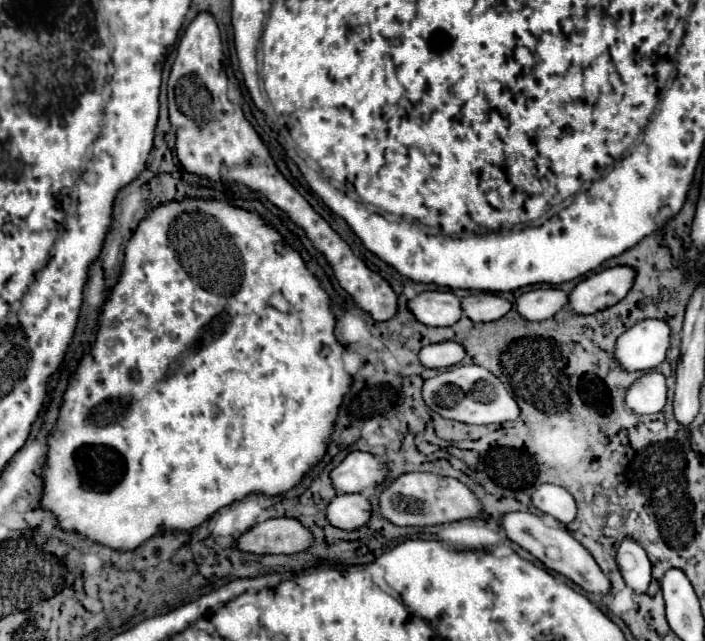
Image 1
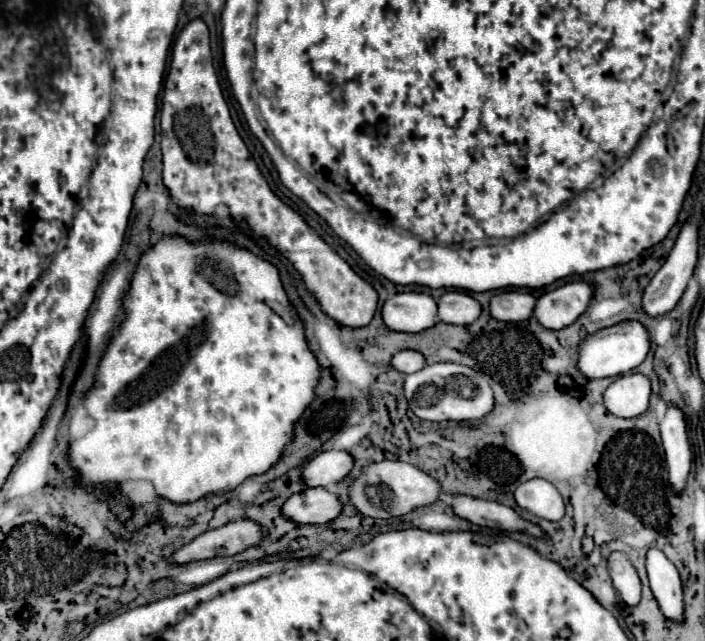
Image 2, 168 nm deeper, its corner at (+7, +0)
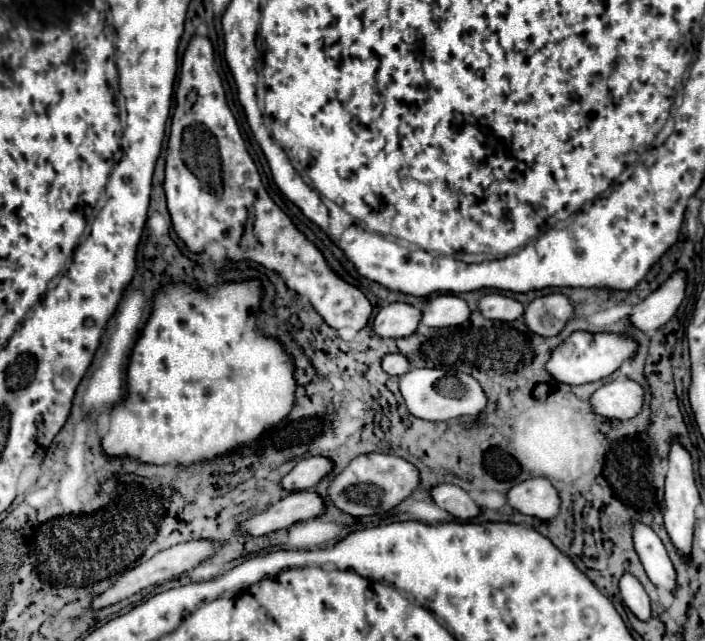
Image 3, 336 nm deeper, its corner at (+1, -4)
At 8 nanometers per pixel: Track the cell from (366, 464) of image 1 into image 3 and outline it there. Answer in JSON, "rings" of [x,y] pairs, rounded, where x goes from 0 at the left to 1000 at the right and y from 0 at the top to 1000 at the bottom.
{"rings":[[[437,713],[420,722],[420,729],[400,747],[400,760],[409,766],[431,766],[443,763],[468,741],[474,722],[465,713]]]}

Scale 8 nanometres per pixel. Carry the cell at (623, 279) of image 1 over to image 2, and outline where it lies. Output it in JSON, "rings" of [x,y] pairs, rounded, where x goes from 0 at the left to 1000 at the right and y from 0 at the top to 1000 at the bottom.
{"rings":[[[828,438],[803,441],[760,466],[757,495],[774,513],[797,513],[814,504],[831,482],[840,463],[840,448]]]}

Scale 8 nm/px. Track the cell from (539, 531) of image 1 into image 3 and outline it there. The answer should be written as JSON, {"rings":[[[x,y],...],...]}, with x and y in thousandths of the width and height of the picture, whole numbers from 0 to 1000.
{"rings":[[[630,754],[630,757],[616,760],[610,766],[610,772],[621,791],[627,791],[630,797],[635,797],[638,803],[644,803],[652,813],[667,813],[681,803],[678,785],[655,760]]]}

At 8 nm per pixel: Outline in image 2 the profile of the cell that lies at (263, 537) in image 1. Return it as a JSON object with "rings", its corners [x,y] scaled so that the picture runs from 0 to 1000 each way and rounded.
{"rings":[[[346,810],[338,816],[321,816],[309,825],[284,832],[278,841],[250,856],[238,875],[247,881],[264,881],[270,875],[335,866],[363,850],[372,841],[372,835],[374,835],[372,825],[355,810]]]}

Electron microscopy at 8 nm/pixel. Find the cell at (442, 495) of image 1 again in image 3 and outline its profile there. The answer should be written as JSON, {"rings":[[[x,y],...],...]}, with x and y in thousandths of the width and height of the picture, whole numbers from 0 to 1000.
{"rings":[[[522,707],[496,719],[496,725],[471,750],[465,769],[479,794],[496,800],[502,807],[513,803],[542,803],[562,788],[567,788],[576,775],[582,775],[596,757],[596,735],[573,719],[570,713],[545,710],[545,707]]]}

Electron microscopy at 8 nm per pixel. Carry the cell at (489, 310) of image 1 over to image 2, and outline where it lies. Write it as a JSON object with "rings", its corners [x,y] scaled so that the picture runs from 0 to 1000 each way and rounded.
{"rings":[[[635,454],[618,470],[621,501],[641,507],[667,507],[681,495],[681,473],[655,454]]]}

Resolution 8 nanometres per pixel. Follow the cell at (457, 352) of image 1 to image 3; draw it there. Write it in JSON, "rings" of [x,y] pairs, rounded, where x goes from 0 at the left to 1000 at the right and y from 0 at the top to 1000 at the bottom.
{"rings":[[[559,551],[559,554],[548,554],[542,560],[542,576],[550,585],[570,585],[570,582],[579,582],[584,576],[584,569],[582,569],[582,563],[576,563],[576,557],[570,557],[567,551]]]}

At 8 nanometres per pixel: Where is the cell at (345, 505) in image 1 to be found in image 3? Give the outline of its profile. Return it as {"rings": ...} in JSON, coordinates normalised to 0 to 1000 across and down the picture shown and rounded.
{"rings":[[[445,763],[423,766],[423,769],[411,769],[391,788],[380,791],[374,800],[366,800],[366,803],[355,807],[352,813],[346,813],[343,828],[355,832],[360,838],[380,835],[394,825],[409,825],[417,816],[437,813],[440,807],[443,810],[454,807],[454,803],[460,803],[460,797],[462,797],[460,778]]]}

